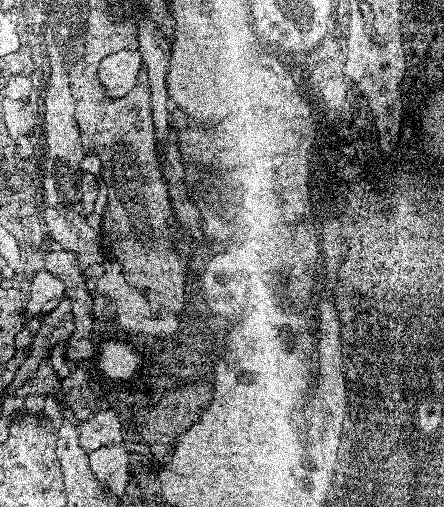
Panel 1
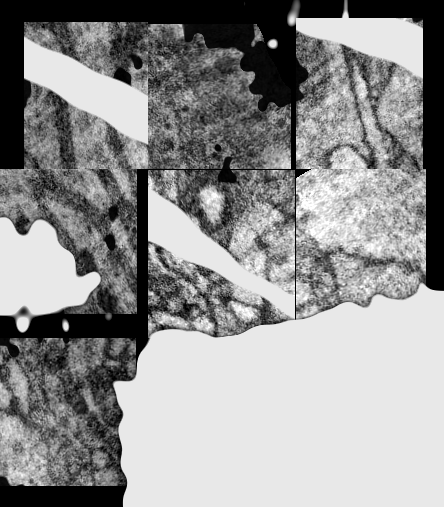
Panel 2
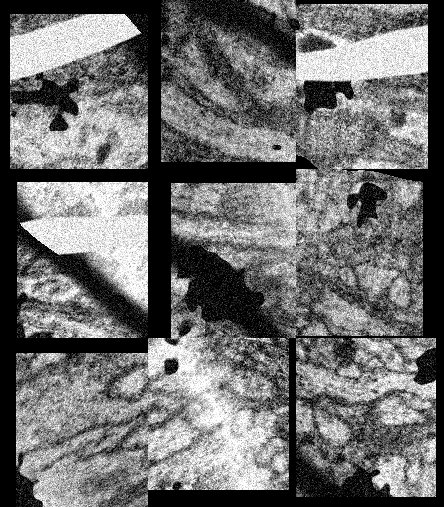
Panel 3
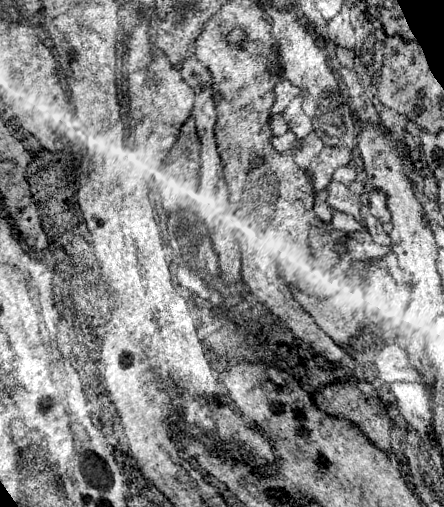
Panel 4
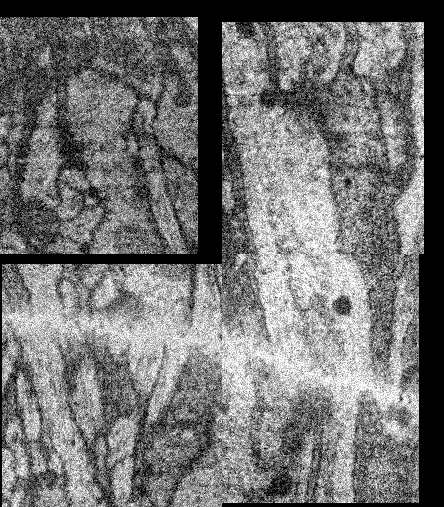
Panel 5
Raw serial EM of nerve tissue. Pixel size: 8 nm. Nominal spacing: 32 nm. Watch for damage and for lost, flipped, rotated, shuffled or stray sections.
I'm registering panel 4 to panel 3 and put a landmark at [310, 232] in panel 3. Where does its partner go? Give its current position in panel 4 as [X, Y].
[385, 92]

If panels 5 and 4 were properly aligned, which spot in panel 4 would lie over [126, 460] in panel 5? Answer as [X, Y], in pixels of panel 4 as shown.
[393, 384]

